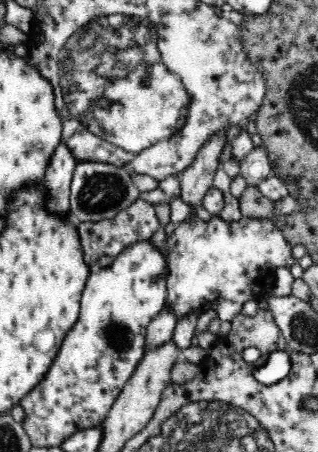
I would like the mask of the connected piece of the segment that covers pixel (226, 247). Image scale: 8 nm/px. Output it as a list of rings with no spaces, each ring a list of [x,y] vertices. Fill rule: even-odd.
[[[290,195],[273,203],[271,216],[261,218],[242,217],[239,221],[229,222],[219,217],[210,217],[204,221],[192,213],[176,225],[174,233],[167,239],[164,257],[167,263],[167,305],[175,311],[177,319],[182,314],[191,312],[200,316],[209,308],[215,308],[220,320],[231,322],[249,297],[262,297],[269,292],[269,284],[273,282],[274,268],[289,267],[297,263],[291,256],[291,245],[287,243],[283,232],[277,226],[278,219],[297,209],[297,202]]]

